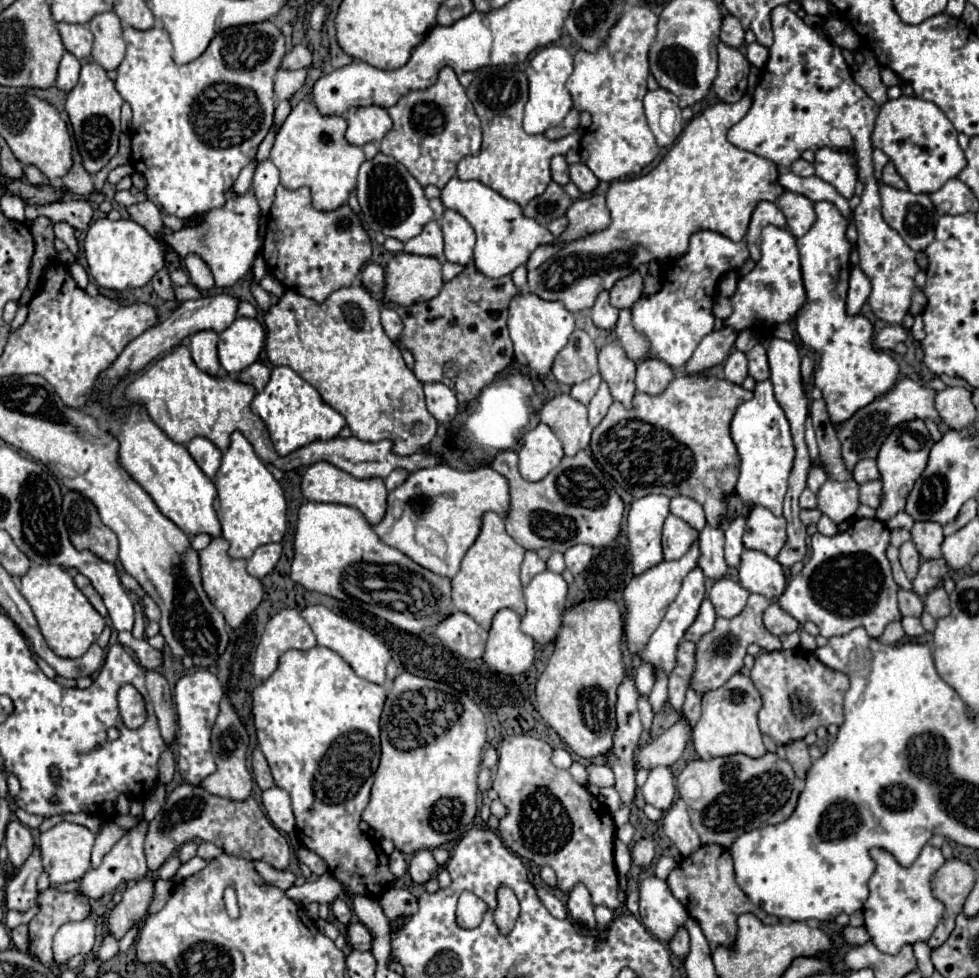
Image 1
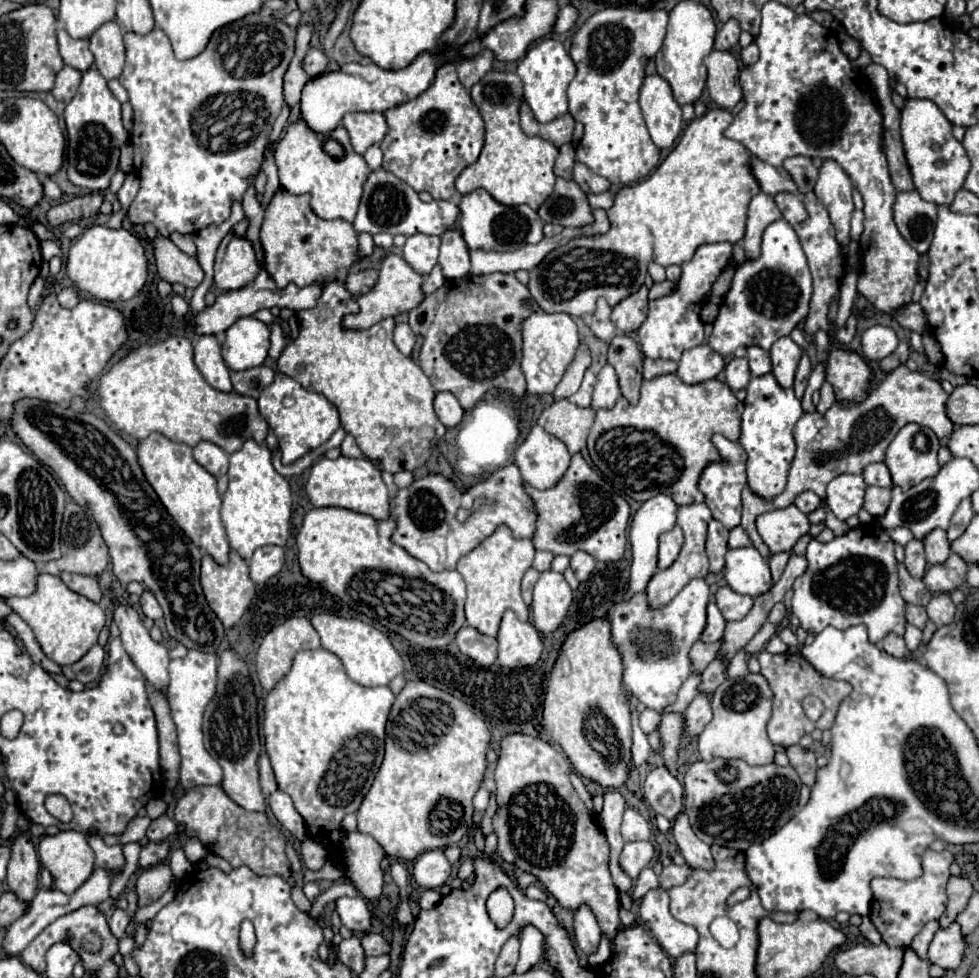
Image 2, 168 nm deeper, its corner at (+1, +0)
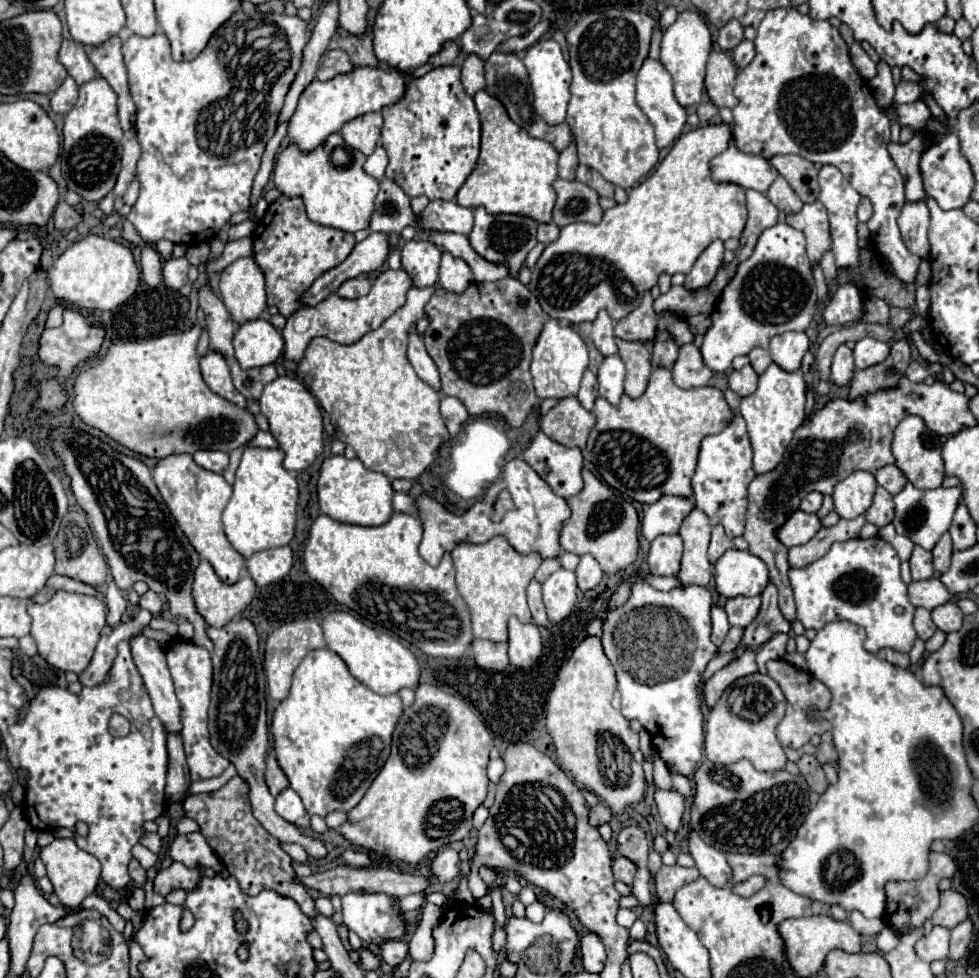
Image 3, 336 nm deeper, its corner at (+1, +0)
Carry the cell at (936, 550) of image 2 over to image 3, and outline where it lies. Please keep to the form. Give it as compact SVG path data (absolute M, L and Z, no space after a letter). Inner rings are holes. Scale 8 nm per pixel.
M945 532L943 536L941 536L941 540L935 544L935 548L933 548L933 568L935 568L935 572L945 572L947 568L949 568L949 564L951 564L951 552L953 552L953 546L951 546L951 538L949 538L949 534Z

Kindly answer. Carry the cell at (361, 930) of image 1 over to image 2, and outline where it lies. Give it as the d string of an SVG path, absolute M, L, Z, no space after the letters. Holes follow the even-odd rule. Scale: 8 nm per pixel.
M369 932L369 934L365 934L361 938L361 944L363 944L367 956L381 956L381 954L389 954L391 952L389 940L385 936L381 936L381 934Z

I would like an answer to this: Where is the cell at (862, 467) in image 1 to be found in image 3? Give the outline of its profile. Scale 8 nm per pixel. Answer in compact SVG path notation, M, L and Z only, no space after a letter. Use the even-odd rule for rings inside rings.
M889 464L889 466L879 468L875 472L875 480L877 480L879 486L883 486L891 494L897 494L907 484L907 478L903 476L903 472L895 464Z

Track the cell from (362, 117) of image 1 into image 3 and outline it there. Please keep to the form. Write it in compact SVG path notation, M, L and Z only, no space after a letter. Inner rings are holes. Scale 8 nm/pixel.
M371 112L369 118L353 118L353 120L349 120L341 128L341 136L345 138L345 142L351 148L361 150L365 156L369 156L377 146L377 140L381 136L381 128L383 128L381 114Z

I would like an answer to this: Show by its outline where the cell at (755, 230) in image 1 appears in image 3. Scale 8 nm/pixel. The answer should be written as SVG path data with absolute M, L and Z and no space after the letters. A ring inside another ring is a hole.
M747 190L747 210L749 210L749 218L741 234L741 244L737 248L739 262L751 254L755 240L761 236L765 228L771 228L779 216L779 210L771 204L771 200L755 190Z

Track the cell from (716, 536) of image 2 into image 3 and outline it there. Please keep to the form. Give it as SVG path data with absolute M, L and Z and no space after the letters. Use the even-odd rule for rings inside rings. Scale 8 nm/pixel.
M721 524L715 526L713 534L711 534L711 544L709 544L709 562L715 564L723 556L723 552L729 550L729 548L733 548L731 538L725 534L725 530L723 530Z

